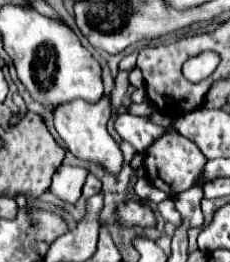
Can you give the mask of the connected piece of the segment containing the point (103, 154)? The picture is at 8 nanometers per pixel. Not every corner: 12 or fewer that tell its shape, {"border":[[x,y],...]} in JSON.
{"border":[[80,99],[54,109],[72,155],[116,175],[120,145],[106,129],[112,105]]}

